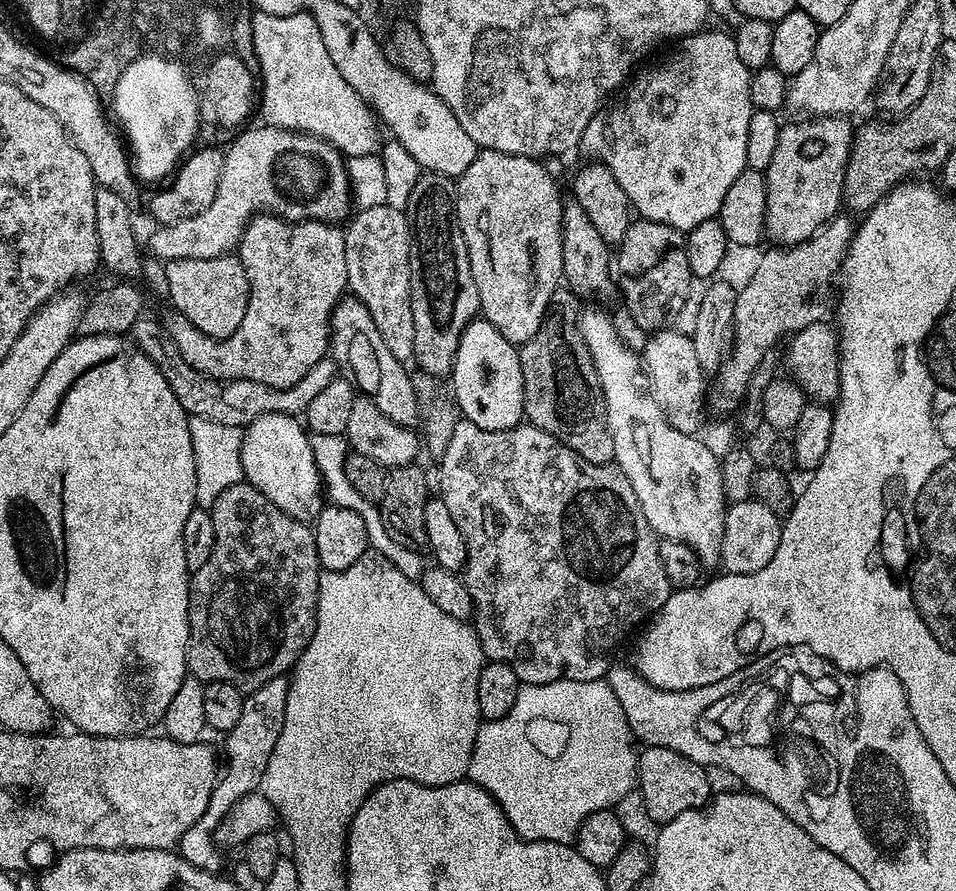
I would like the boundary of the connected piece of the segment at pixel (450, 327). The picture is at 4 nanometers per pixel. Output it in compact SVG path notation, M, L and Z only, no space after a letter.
M421 171L406 209L412 228L410 246L410 310L414 310L414 364L421 372L444 378L452 371L460 336L480 312L478 286L470 274L470 258L456 217L456 181Z

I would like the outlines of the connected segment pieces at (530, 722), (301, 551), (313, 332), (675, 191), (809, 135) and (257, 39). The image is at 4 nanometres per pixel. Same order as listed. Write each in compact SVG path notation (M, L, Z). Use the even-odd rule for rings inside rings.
M607 679L555 680L549 684L525 684L521 687L518 698L514 698L514 707L510 709L510 714L506 714L506 718L484 720L481 723L474 742L467 779L478 785L479 788L485 788L496 799L498 806L506 814L510 826L514 826L514 830L523 840L545 840L546 842L571 845L575 841L576 831L579 830L580 823L584 819L595 812L615 809L617 807L615 804L631 788L633 791L638 780L638 748L634 743L630 726L626 722L626 714L622 714L622 706L618 703L618 698L614 698L614 690L608 685Z
M241 482L230 486L230 490L222 490L222 494L218 494L210 511L214 522L214 550L210 550L210 559L206 562L206 566L191 573L188 585L188 672L197 676L199 680L230 682L245 693L250 693L258 686L270 682L270 678L285 675L299 660L305 646L310 642L316 625L318 586L322 575L320 559L312 528L305 521L290 518L290 514L278 510L278 506L274 506L274 502L270 502L270 498L266 498L266 494L258 491L253 484Z
M253 216L240 239L238 255L248 279L248 305L242 326L238 326L230 338L215 340L202 334L202 330L198 330L198 326L191 324L182 313L172 310L168 317L163 317L164 329L170 334L174 346L178 346L182 358L186 358L194 370L210 378L218 381L249 380L275 388L294 386L294 382L305 376L314 362L330 352L332 311L348 287L344 228L335 224L323 224L320 220L293 222L283 220L281 216Z
M701 30L695 32L693 36L683 37L673 47L677 48L673 50L672 57L669 60L664 60L661 64L656 64L653 68L646 69L645 72L637 71L623 85L622 91L619 93L619 95L621 94L620 101L609 110L608 117L604 121L600 118L591 120L586 126L578 145L579 151L584 151L588 158L595 158L599 163L607 166L610 174L614 174L618 186L622 186L622 190L626 190L626 198L629 205L635 211L637 208L640 211L637 213L643 219L662 222L666 226L676 228L681 234L686 234L694 226L698 226L698 222L706 222L719 217L722 198L726 198L726 190L730 190L730 185L734 182L734 178L738 178L738 174L742 174L744 169L748 167L746 134L748 133L750 118L754 111L750 102L750 73L746 66L742 66L742 61L738 58L738 50L734 47L734 35L708 31Z
M814 116L811 118L800 118L797 124L787 124L785 123L783 127L780 129L780 133L778 134L778 146L774 146L774 158L770 158L770 166L768 168L763 169L764 173L764 181L766 182L766 214L764 215L764 231L766 233L767 239L771 241L773 245L776 246L791 246L794 244L801 244L802 242L806 242L812 236L815 236L817 232L820 231L821 228L824 227L825 224L828 223L829 220L832 219L833 216L837 215L841 211L842 208L842 197L844 195L844 167L846 166L846 162L848 161L848 155L850 154L850 150L852 149L852 138L854 135L853 125L848 125L849 121L845 119L843 116Z
M256 12L252 18L253 30L253 50L255 52L254 60L260 63L260 74L258 76L261 80L264 79L264 93L262 91L258 96L258 112L260 108L260 116L265 125L269 128L285 128L291 132L305 132L311 136L316 136L320 140L324 140L328 144L335 146L338 151L345 157L350 156L371 156L379 153L382 147L382 139L380 140L380 132L382 133L381 125L378 123L378 117L364 100L356 93L352 87L346 82L346 78L342 78L342 74L338 74L338 66L334 66L334 62L330 62L330 54L326 50L326 42L322 38L322 34L318 30L318 22L314 22L314 18L309 16L306 12L299 12L298 14L290 14L289 16L275 16L274 14L266 14L265 12Z

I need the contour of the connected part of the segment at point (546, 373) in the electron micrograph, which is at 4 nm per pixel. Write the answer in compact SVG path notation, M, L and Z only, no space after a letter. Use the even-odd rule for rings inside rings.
M567 286L550 294L548 314L538 334L519 345L524 387L524 415L527 423L546 430L589 466L608 466L614 460L614 438L606 422L606 402L594 362L579 326L581 297Z

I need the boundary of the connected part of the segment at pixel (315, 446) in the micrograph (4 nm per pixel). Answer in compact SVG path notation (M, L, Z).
M315 432L309 437L309 440L311 450L314 451L315 461L318 462L321 483L324 486L327 501L331 504L346 506L348 509L362 514L362 518L366 522L369 545L375 551L383 554L387 560L394 562L394 566L398 566L398 570L402 570L402 574L406 574L406 578L419 581L426 569L425 557L414 550L406 550L406 546L400 545L399 542L394 542L394 538L390 538L390 534L382 522L379 507L363 498L362 494L358 493L358 490L355 490L354 486L351 485L350 478L347 477L345 470L345 458L350 451L347 439L340 435L318 434Z

